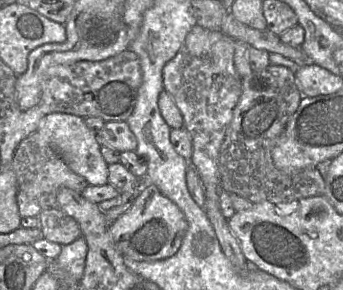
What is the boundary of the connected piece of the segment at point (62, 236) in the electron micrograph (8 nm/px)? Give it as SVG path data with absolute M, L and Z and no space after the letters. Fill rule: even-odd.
M59 208L43 209L37 218L39 220L38 228L42 231L43 238L48 241L68 245L82 237L80 226L76 220Z

